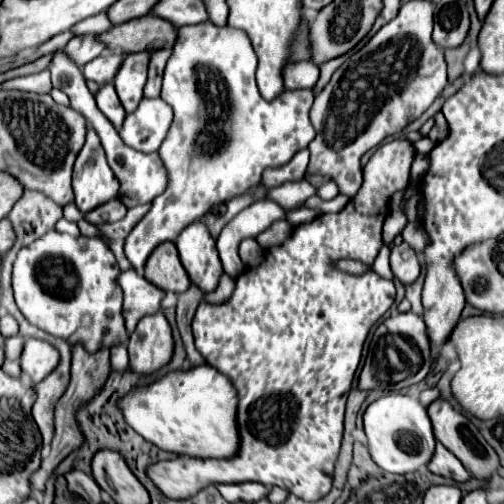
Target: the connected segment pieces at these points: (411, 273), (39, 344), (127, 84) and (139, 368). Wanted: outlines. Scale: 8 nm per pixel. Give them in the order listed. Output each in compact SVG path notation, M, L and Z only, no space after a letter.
M399 244L393 246L391 250L391 270L395 274L395 278L399 278L403 284L413 284L421 272L417 254L413 252L413 248L409 244Z
M27 338L21 354L23 372L37 384L47 378L59 364L59 352L45 340Z
M149 52L127 54L113 80L125 112L133 112L143 98L143 86L147 82L147 64Z
M163 312L141 318L129 344L131 368L137 374L149 376L163 368L173 356L173 334Z

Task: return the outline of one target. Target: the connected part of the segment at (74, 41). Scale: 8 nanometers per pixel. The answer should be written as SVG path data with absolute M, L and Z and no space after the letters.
M75 36L65 46L65 52L69 52L69 56L73 56L73 60L77 60L79 68L83 68L93 58L97 58L103 50L105 50L105 46L99 40L95 40L95 36Z

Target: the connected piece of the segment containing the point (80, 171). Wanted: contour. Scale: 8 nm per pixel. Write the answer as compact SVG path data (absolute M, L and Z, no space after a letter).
M87 128L87 140L75 160L73 192L75 204L83 214L117 198L119 192L117 178L105 160L105 152L93 128Z

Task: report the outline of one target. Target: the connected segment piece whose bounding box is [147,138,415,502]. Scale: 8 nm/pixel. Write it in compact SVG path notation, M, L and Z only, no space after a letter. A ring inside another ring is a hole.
M397 138L393 142L387 142L383 146L377 148L377 152L369 158L369 162L363 168L363 186L359 188L359 192L349 200L349 204L339 212L339 214L321 214L317 216L313 222L309 224L299 224L291 238L285 240L285 244L269 248L265 252L265 262L257 268L249 268L245 270L239 278L237 278L237 288L233 292L233 296L219 306L201 302L197 308L197 314L193 318L193 336L195 336L195 346L201 352L201 356L207 360L209 366L217 368L219 372L223 372L225 376L231 378L233 386L239 392L239 412L237 412L237 422L239 422L239 434L241 434L241 450L235 458L229 460L201 460L201 458L191 458L191 456L179 456L173 460L165 460L165 462L157 462L151 464L147 468L147 476L151 478L151 482L171 500L187 500L191 496L195 496L199 490L211 486L211 484L227 484L227 482L261 482L265 486L281 486L285 490L289 490L291 494L315 502L319 498L323 498L329 490L331 490L331 482L333 482L333 470L335 470L335 462L339 456L339 448L341 448L341 438L343 438L343 414L345 414L345 404L347 404L347 396L351 390L351 382L355 376L355 370L359 366L361 360L361 350L363 350L363 342L371 330L371 326L391 308L393 300L395 300L395 284L391 280L381 278L377 272L371 270L381 246L383 246L383 238L381 238L381 226L383 220L387 216L387 204L389 198L397 192L409 186L409 168L415 156L415 148L409 140L405 138ZM341 258L351 258L351 260L361 260L363 264L369 266L369 270L361 276L351 276L347 272L335 270L331 266L333 260L341 260Z

